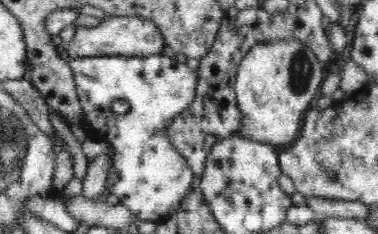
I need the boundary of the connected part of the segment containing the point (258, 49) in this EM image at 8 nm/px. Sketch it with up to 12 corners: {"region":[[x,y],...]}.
{"region":[[304,42],[255,43],[233,85],[240,135],[277,149],[321,98]]}

